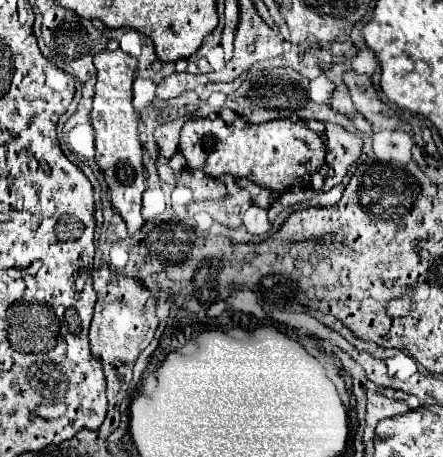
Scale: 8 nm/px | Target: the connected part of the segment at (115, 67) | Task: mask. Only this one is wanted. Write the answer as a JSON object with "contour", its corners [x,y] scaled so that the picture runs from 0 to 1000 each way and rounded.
{"contour":[[[235,109],[221,123],[212,123],[212,144],[221,153],[221,179],[212,201],[212,236],[203,254],[217,289],[217,354],[235,376],[239,403],[248,411],[253,451],[280,477],[289,512],[302,512],[325,490],[316,455],[321,455],[321,420],[330,416],[321,315],[307,293],[312,249],[298,232],[298,179],[307,162],[307,127],[298,127],[275,109],[257,114]]]}

